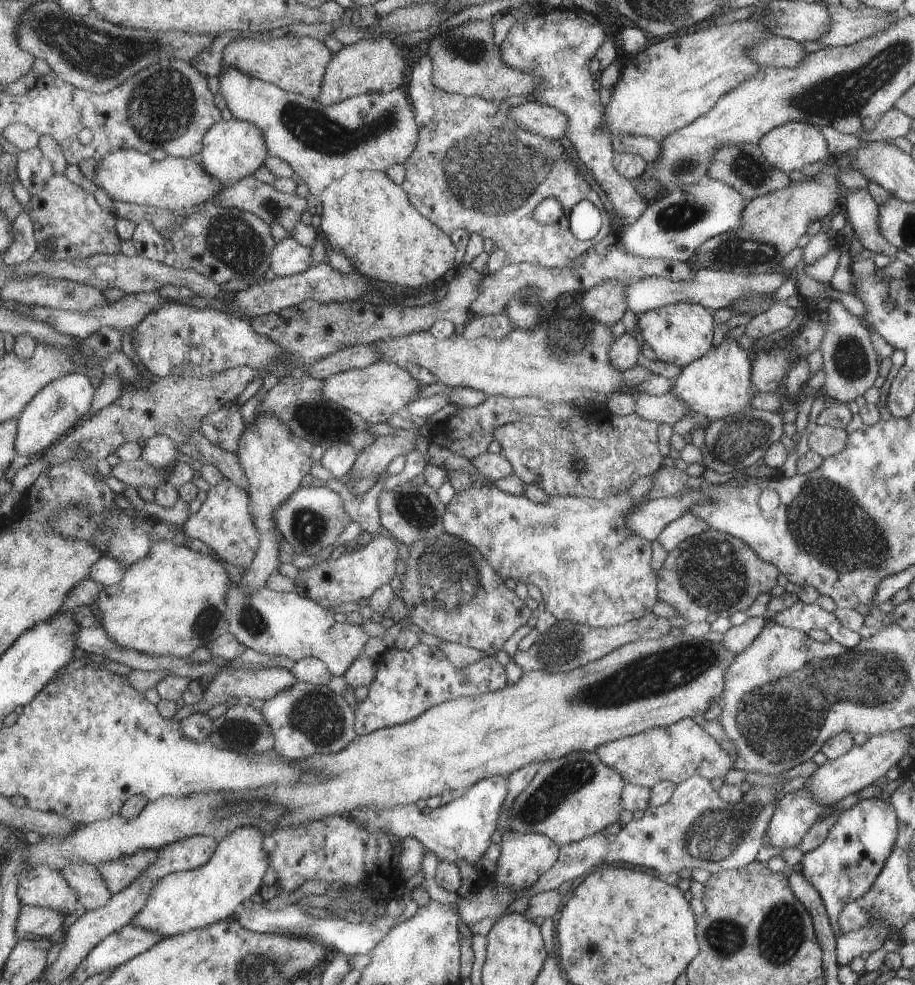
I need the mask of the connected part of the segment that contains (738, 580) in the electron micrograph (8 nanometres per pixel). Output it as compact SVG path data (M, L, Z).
M709 528L682 540L667 553L665 560L656 570L659 581L656 584L656 593L659 601L670 604L687 623L701 620L711 623L719 616L729 618L737 611L745 611L759 594L769 593L769 590L777 584L775 578L778 574L776 565L762 561L744 541Z

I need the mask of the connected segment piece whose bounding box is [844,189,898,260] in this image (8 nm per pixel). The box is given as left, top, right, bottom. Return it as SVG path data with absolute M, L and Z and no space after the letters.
M867 190L847 191L845 197L845 212L862 248L897 259L898 250L891 246L884 236L881 236L877 226L878 206Z

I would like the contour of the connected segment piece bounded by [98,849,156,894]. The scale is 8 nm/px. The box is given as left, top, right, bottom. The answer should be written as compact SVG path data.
M141 849L132 855L103 863L99 870L108 884L109 890L117 894L133 884L141 871L154 863L156 852L151 849Z

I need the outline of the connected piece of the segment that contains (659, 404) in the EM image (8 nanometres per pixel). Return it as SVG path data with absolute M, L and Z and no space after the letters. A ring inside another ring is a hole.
M669 392L660 395L641 393L633 399L635 402L633 413L648 421L661 421L673 425L688 412L686 404Z

